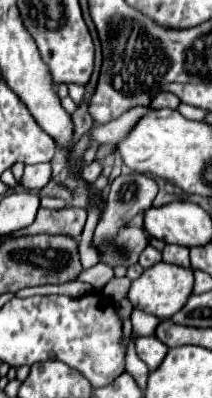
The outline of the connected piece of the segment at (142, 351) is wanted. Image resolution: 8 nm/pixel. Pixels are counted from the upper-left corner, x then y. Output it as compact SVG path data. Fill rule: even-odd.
M152 335L152 337L138 337L136 339L136 351L138 351L138 357L148 365L148 369L154 371L164 361L168 347Z

